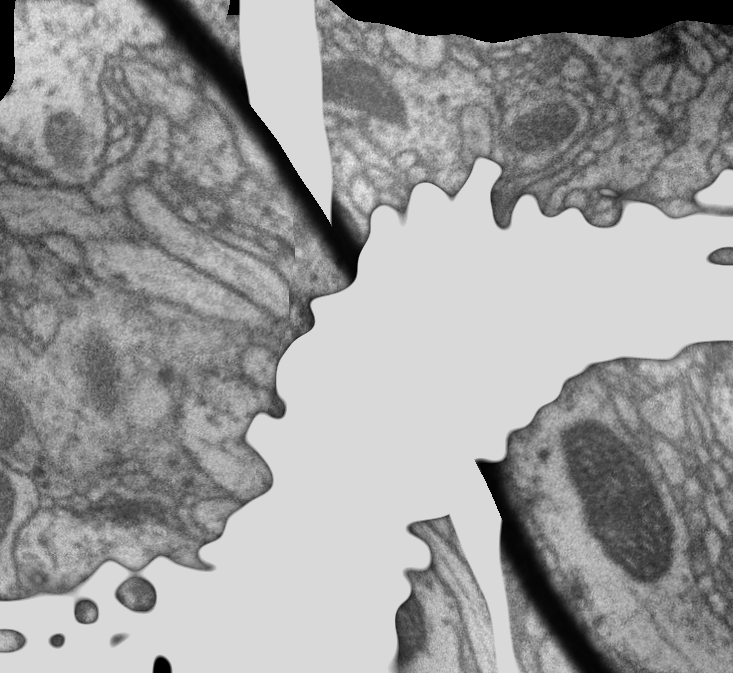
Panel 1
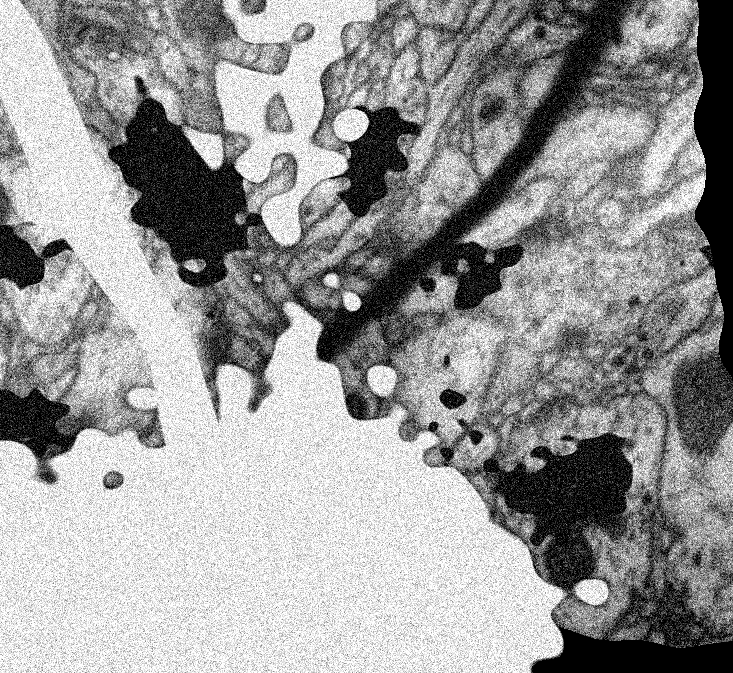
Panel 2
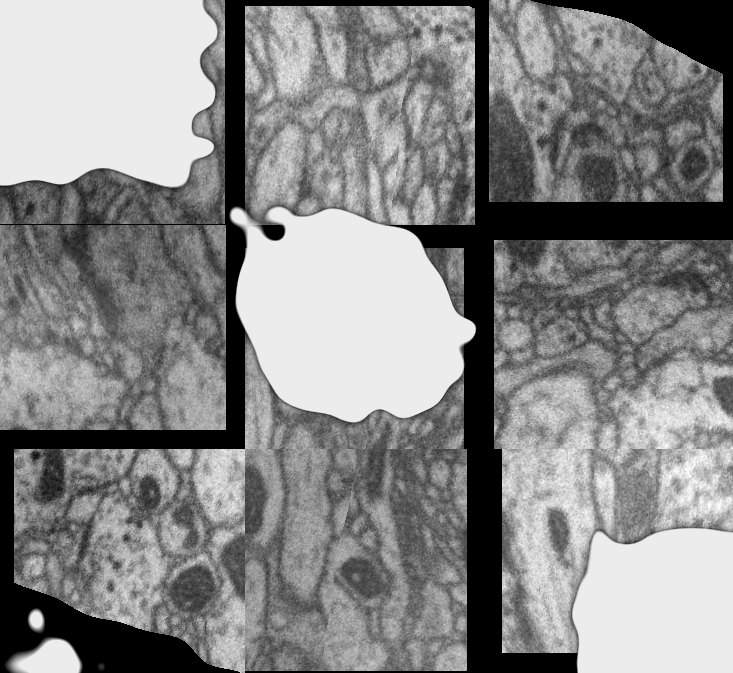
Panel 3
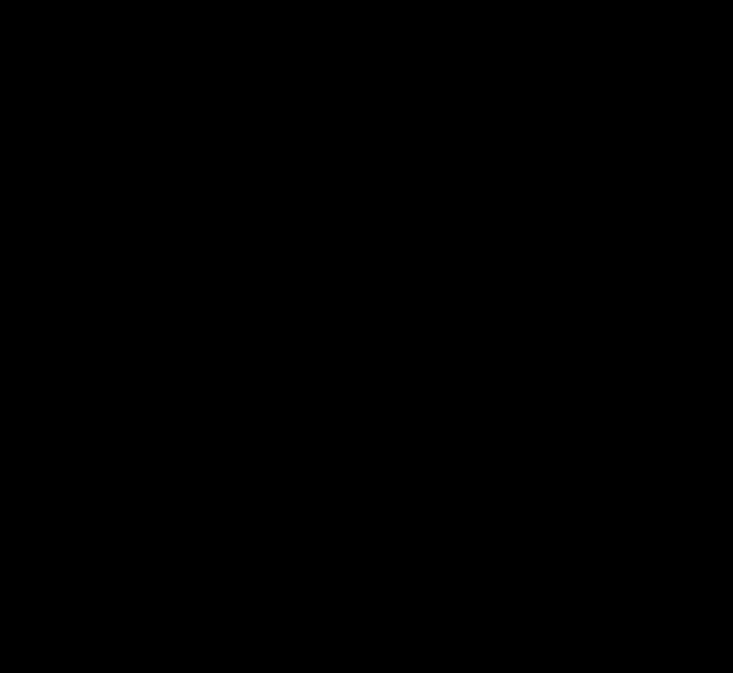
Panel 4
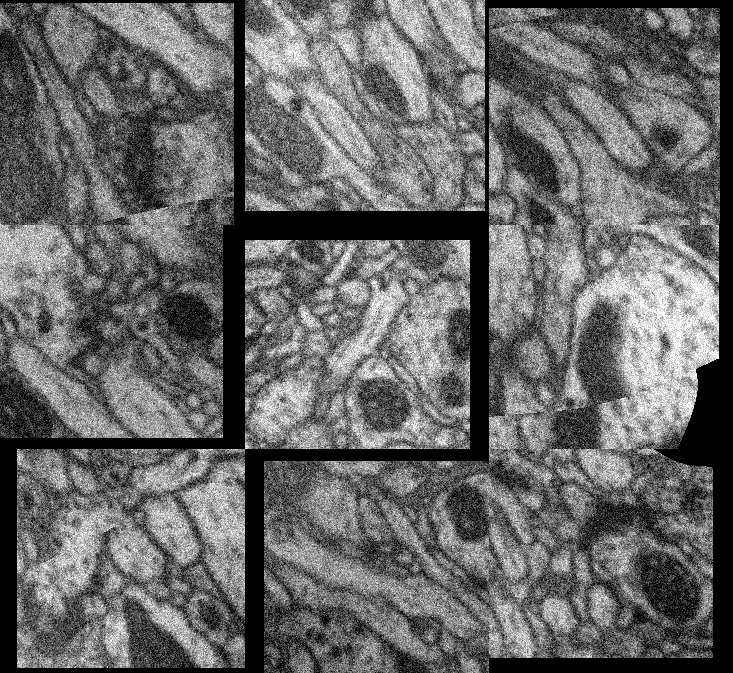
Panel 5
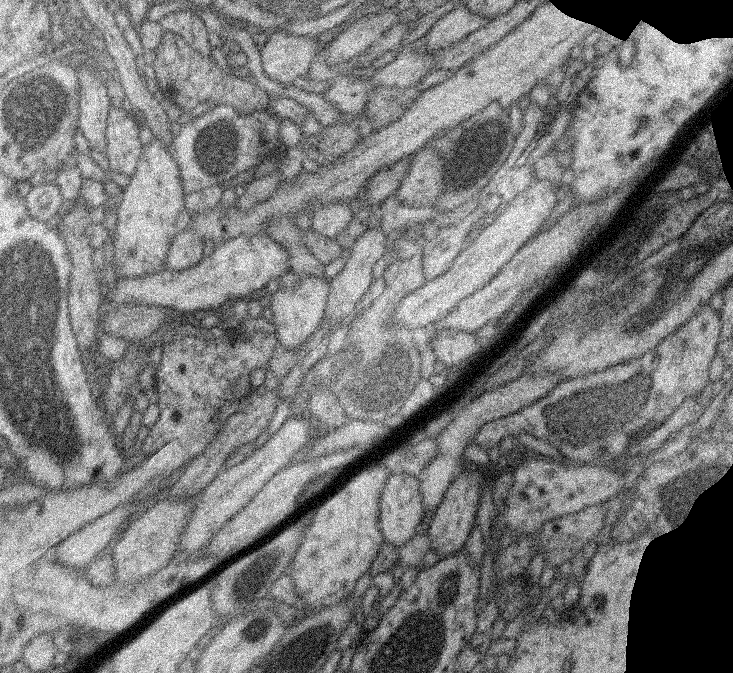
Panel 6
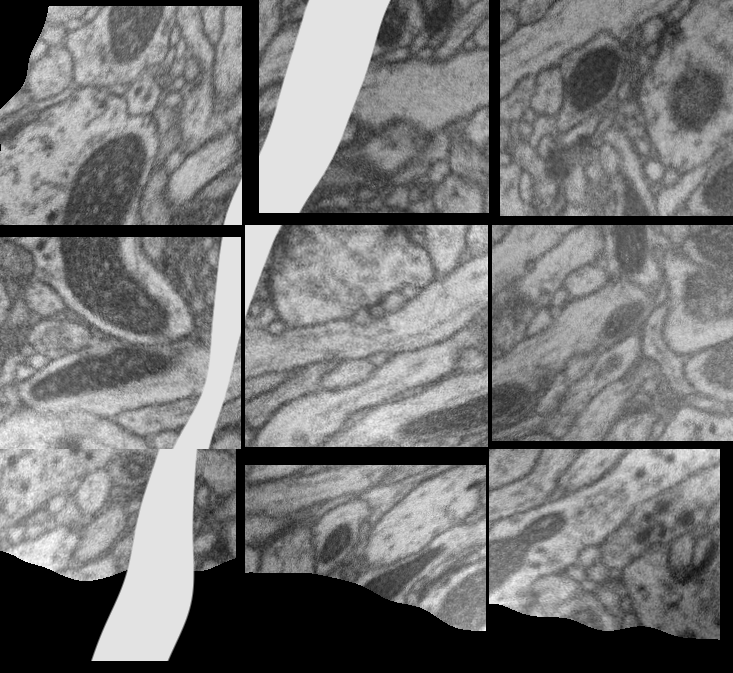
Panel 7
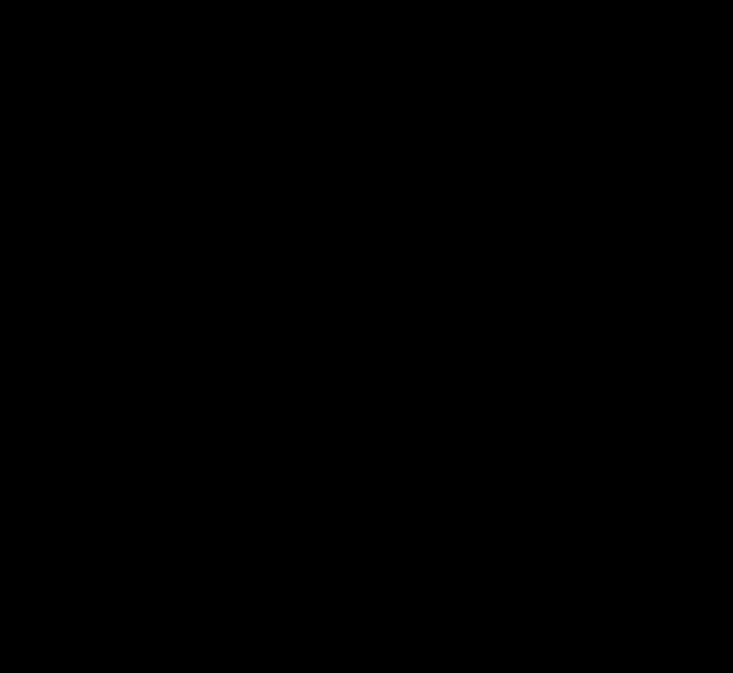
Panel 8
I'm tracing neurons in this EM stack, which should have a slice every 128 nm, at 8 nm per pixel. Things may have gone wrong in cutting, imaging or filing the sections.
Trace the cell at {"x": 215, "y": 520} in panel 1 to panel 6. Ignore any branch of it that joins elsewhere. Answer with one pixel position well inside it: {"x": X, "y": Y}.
{"x": 403, "y": 504}

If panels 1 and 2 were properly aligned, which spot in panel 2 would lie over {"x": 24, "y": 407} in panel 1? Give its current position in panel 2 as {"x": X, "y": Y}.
{"x": 648, "y": 295}

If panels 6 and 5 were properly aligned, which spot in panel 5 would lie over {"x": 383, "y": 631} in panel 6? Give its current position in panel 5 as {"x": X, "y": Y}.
{"x": 199, "y": 654}

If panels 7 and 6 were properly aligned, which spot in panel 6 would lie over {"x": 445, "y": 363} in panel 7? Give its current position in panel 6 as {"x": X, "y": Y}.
{"x": 328, "y": 425}

